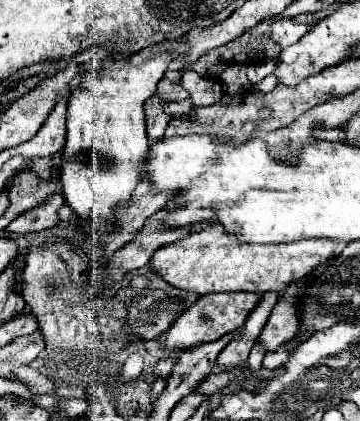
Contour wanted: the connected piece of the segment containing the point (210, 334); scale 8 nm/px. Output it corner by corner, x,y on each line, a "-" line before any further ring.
219,292
219,294
205,294
199,296
183,314
175,320
175,324
169,328
165,334
163,348
173,350
173,348
191,348
191,346
201,346
205,342
213,342
227,332
233,332
241,328
249,316
249,312
257,306
261,300
259,294
249,294
249,292

